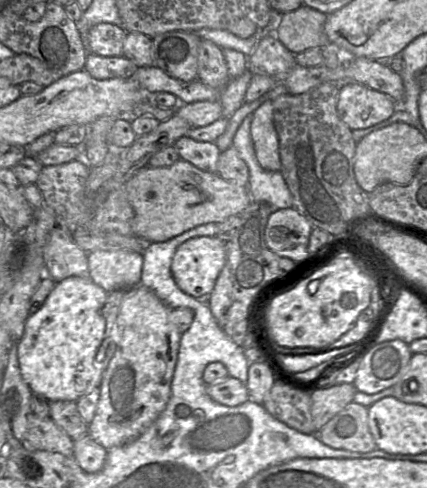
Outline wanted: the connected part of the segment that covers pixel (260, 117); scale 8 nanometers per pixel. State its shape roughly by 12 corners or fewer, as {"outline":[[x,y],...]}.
{"outline":[[271,99],[253,112],[250,132],[260,166],[280,171]]}

